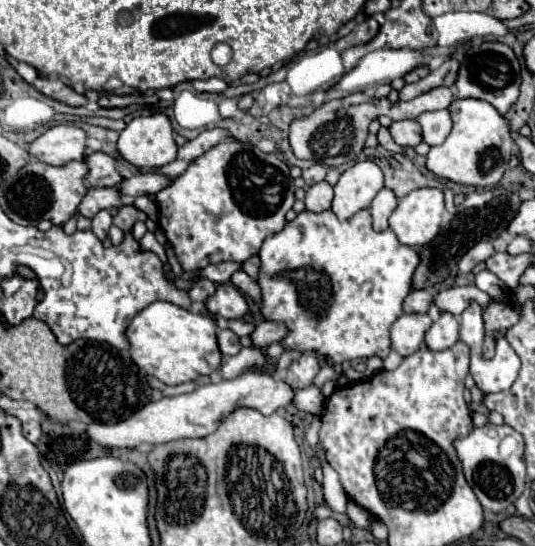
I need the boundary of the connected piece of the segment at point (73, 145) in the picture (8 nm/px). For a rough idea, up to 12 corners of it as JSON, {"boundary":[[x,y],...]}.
{"boundary":[[53,126],[29,144],[53,166],[85,158],[85,132]]}

